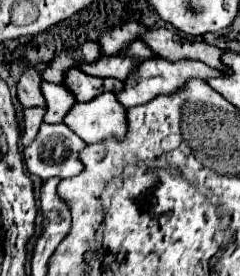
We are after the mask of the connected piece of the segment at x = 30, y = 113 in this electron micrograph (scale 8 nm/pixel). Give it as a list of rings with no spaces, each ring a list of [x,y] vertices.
[[[30,107],[30,109],[24,109],[24,133],[22,133],[22,145],[30,145],[38,131],[40,131],[40,125],[42,125],[42,117],[46,113],[46,107]]]

